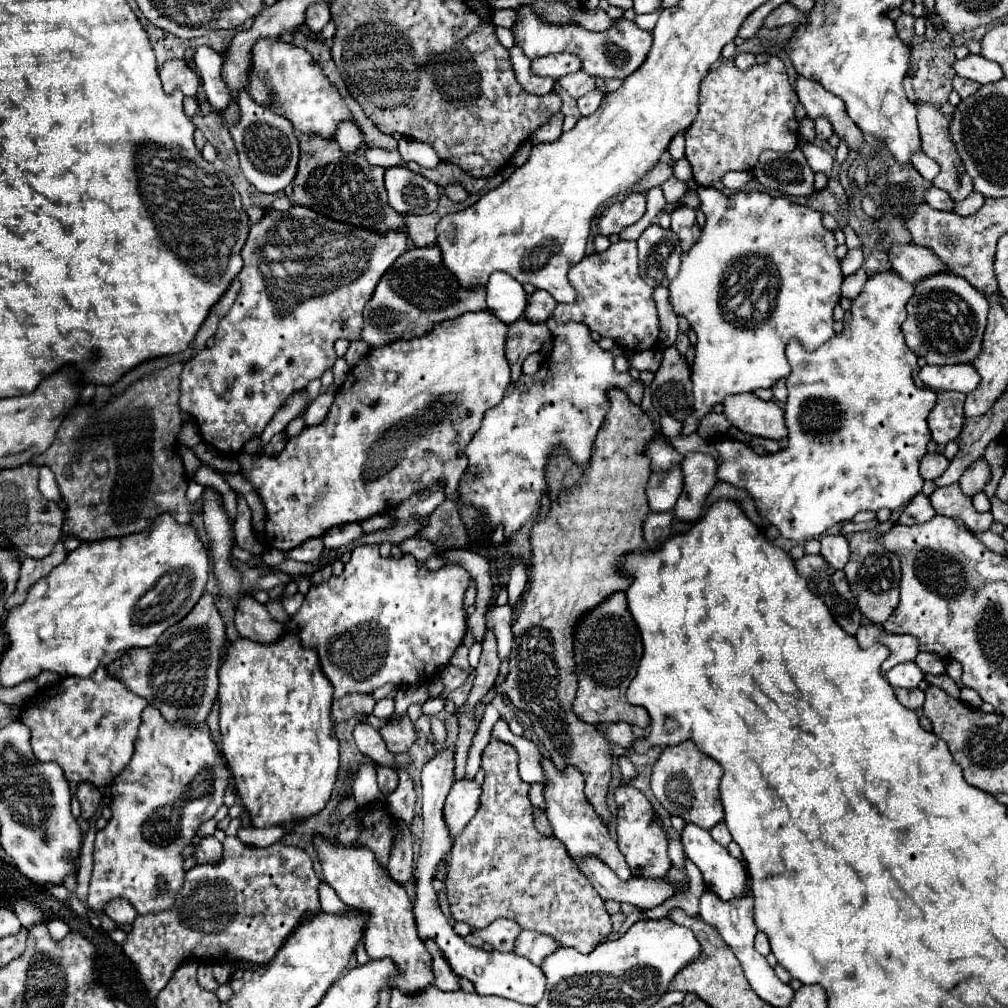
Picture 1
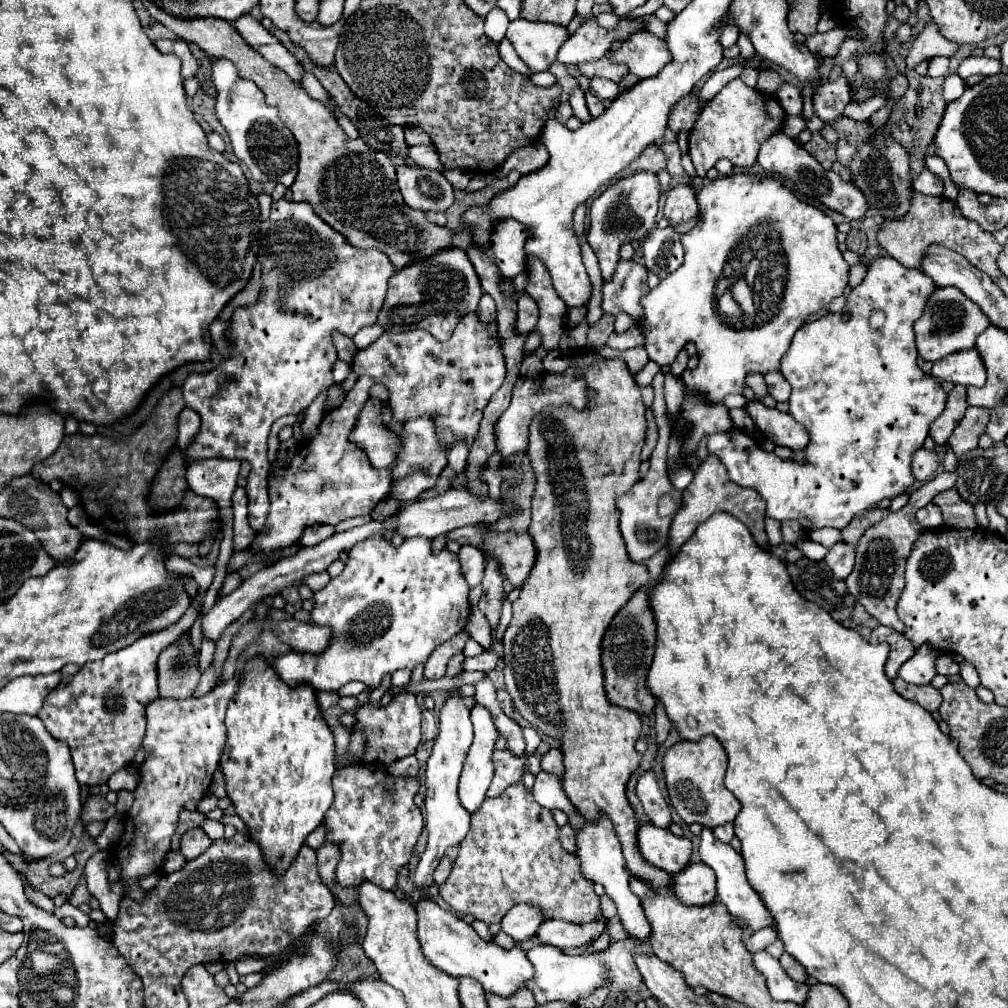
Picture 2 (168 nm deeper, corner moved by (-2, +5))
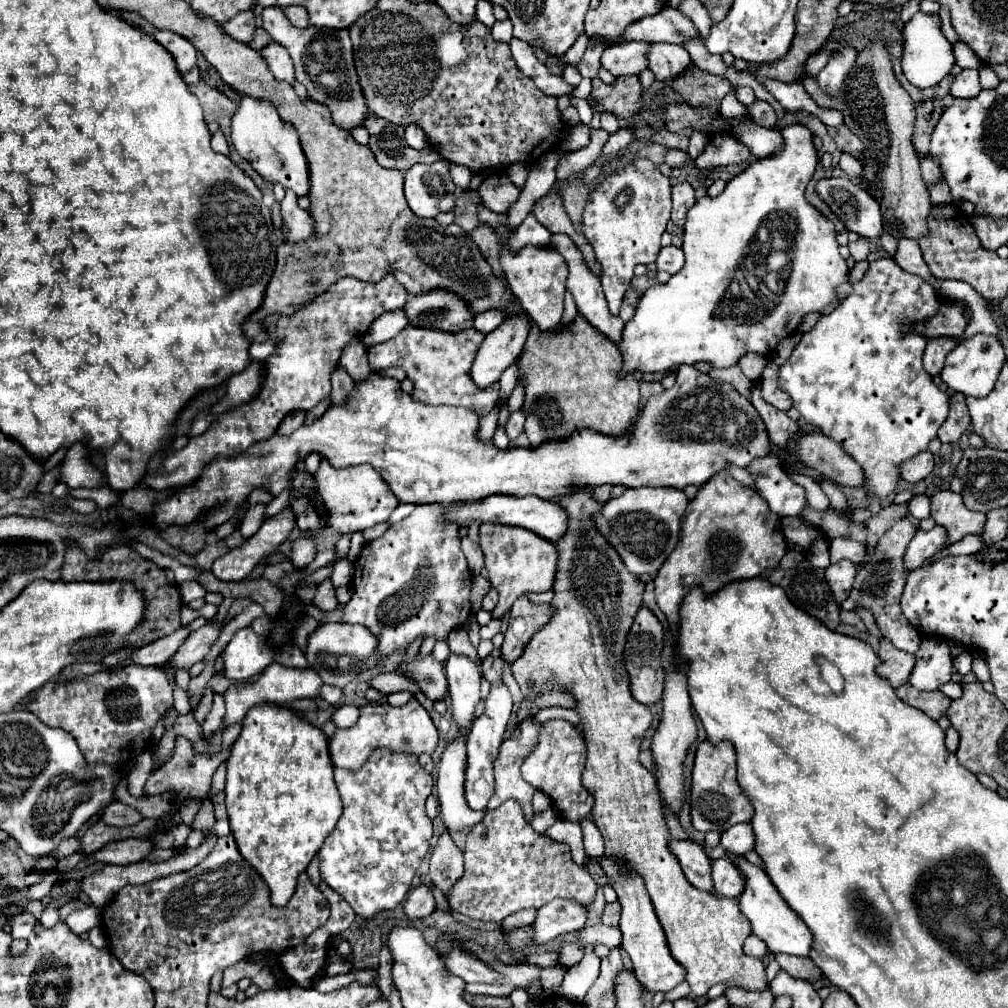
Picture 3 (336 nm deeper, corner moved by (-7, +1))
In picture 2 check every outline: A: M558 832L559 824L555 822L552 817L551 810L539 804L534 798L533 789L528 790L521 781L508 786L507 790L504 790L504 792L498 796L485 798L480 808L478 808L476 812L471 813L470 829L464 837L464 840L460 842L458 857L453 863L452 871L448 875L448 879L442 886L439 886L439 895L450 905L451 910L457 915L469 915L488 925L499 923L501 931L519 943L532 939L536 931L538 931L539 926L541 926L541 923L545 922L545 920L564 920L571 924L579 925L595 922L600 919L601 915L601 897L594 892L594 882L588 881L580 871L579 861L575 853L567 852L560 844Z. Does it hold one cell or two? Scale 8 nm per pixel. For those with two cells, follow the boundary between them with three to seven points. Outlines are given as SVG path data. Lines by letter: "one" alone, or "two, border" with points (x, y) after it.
A: two, border (545, 919), (533, 905), (518, 903), (499, 922)

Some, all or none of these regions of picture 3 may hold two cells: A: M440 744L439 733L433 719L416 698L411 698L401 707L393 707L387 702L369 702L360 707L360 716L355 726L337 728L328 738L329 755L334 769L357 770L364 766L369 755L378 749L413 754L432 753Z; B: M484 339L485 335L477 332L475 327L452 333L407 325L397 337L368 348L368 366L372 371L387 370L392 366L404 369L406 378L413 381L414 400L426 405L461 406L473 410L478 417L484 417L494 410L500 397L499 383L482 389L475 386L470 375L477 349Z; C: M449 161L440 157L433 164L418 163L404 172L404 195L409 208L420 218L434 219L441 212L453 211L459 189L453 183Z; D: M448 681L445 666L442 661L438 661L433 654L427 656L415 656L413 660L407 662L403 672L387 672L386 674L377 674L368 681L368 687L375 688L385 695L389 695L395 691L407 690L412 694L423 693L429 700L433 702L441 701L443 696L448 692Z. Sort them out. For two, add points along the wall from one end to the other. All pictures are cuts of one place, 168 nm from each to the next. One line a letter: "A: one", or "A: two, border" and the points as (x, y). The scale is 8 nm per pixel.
A: one
B: one
C: one
D: two, border (396, 672), (408, 677), (420, 691)

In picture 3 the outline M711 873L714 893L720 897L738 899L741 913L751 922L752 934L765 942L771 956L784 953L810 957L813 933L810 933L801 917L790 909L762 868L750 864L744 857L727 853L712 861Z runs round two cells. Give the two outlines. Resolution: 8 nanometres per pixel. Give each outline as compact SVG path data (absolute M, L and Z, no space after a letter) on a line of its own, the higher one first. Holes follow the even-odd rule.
M727 853L712 861L714 893L720 897L738 899L742 890L745 889L745 877L734 865L734 857Z
M734 857L736 865L745 877L746 886L738 896L741 913L751 922L752 934L763 940L770 950L771 956L777 953L791 954L791 956L810 957L813 945L813 933L810 933L798 914L790 909L789 904L780 896L773 882L770 882L767 873L750 864L744 857Z

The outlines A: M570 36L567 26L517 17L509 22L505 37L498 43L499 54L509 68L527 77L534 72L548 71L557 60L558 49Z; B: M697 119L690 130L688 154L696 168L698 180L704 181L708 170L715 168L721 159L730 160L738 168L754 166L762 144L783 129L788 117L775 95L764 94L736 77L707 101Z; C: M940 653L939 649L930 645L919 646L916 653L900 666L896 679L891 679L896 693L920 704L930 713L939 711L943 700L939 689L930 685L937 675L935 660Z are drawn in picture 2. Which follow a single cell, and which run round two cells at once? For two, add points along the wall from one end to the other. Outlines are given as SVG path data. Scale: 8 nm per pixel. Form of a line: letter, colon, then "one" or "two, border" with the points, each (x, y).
A: two, border (504, 37), (513, 45), (515, 52), (531, 72)
B: one
C: two, border (896, 677), (900, 677), (908, 683), (929, 684)

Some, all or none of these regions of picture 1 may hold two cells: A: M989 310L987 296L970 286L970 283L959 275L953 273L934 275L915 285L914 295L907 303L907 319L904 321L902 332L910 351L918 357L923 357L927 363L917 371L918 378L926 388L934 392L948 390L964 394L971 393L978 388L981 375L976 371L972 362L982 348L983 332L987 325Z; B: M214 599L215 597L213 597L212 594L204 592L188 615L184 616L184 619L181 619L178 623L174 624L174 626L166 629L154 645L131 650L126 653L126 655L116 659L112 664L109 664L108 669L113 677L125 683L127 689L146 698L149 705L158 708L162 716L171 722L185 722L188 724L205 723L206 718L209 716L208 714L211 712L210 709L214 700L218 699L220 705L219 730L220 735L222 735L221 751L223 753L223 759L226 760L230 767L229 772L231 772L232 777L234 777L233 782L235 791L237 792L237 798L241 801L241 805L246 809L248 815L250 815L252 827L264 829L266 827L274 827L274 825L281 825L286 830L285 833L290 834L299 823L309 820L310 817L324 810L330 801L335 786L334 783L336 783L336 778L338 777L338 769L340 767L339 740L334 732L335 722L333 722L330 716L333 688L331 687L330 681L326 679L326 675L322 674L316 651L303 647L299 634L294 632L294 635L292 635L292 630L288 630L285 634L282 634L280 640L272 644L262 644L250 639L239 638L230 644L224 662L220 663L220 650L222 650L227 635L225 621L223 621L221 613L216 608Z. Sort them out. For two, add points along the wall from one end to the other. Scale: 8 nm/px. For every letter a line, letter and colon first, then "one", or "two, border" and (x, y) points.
A: two, border (927, 364), (962, 362), (969, 362), (971, 364)
B: two, border (220, 663), (218, 666), (217, 698)

